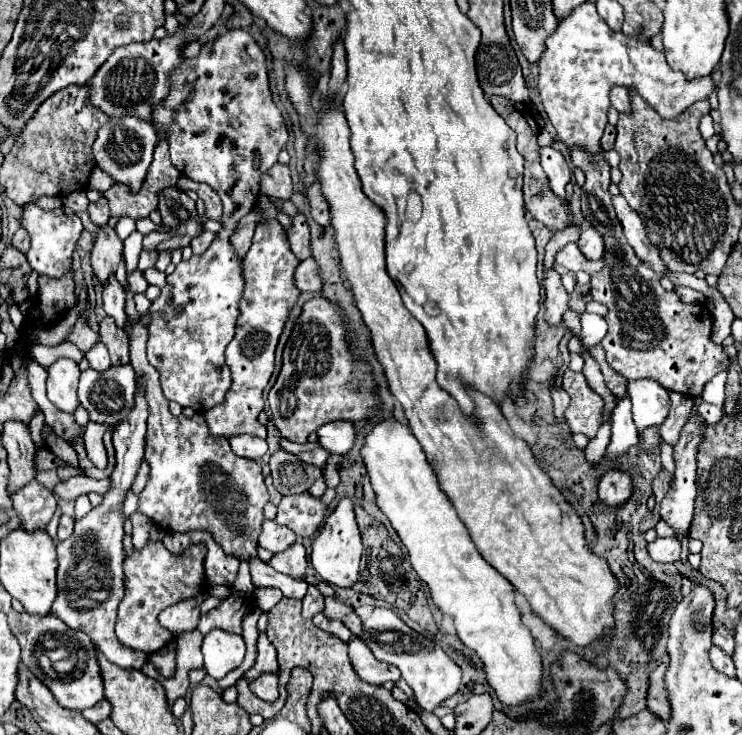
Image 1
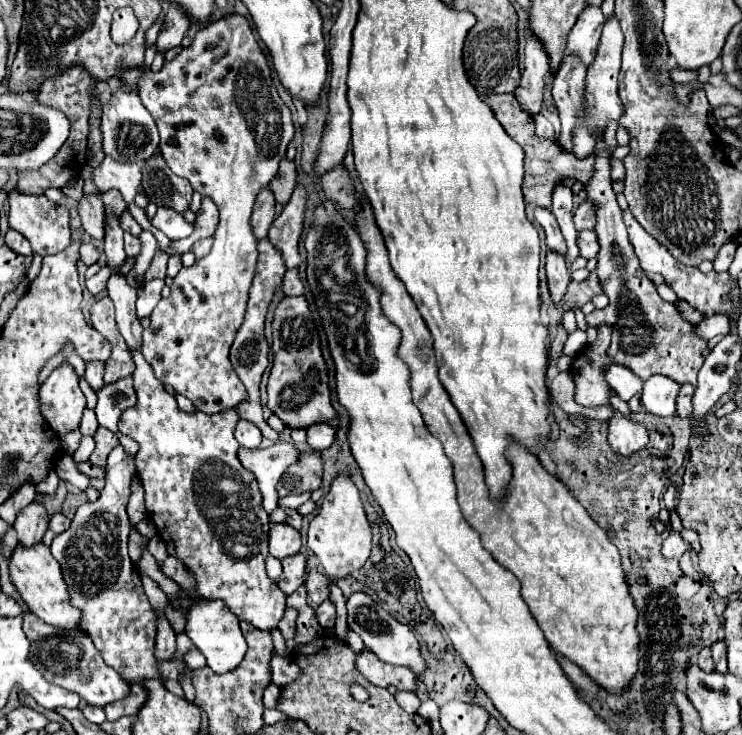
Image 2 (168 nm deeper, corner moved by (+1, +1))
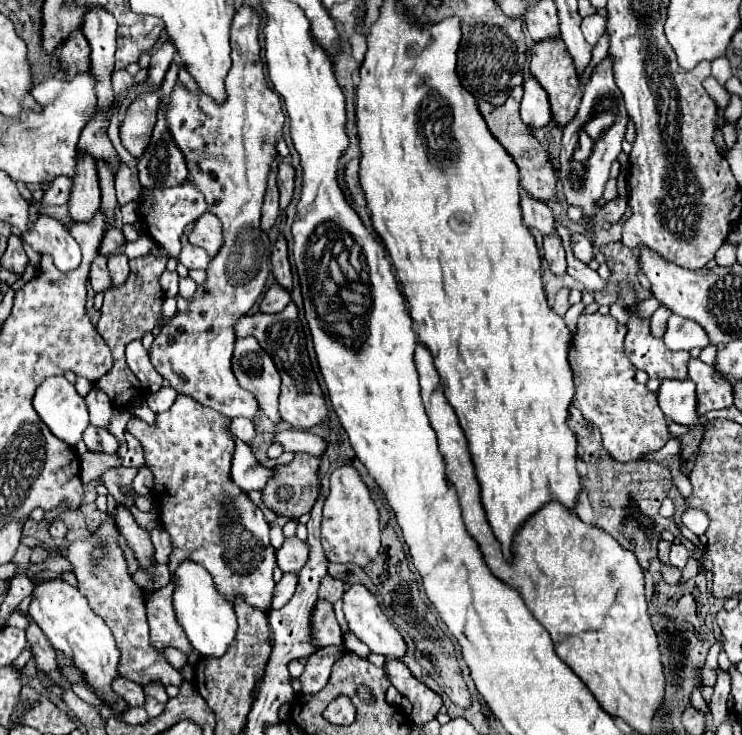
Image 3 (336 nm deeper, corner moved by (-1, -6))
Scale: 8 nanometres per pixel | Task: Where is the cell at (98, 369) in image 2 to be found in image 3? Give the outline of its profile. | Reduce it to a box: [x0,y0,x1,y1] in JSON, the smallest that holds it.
[86,386,114,428]

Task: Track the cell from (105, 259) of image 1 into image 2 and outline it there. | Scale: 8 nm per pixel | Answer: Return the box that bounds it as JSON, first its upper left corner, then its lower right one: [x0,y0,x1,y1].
[80,195,106,241]

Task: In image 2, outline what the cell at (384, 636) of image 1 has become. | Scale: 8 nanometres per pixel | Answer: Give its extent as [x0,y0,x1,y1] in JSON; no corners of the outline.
[348,593,428,679]

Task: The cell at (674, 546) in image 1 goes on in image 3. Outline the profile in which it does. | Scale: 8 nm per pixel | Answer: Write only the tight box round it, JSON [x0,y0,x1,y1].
[670,546,688,568]

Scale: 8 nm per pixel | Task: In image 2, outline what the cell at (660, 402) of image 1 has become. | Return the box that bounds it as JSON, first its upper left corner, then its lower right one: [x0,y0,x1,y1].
[640,375,680,417]

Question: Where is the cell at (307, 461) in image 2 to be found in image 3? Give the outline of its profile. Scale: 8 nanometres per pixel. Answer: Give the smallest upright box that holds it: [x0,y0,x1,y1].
[262,454,320,520]

